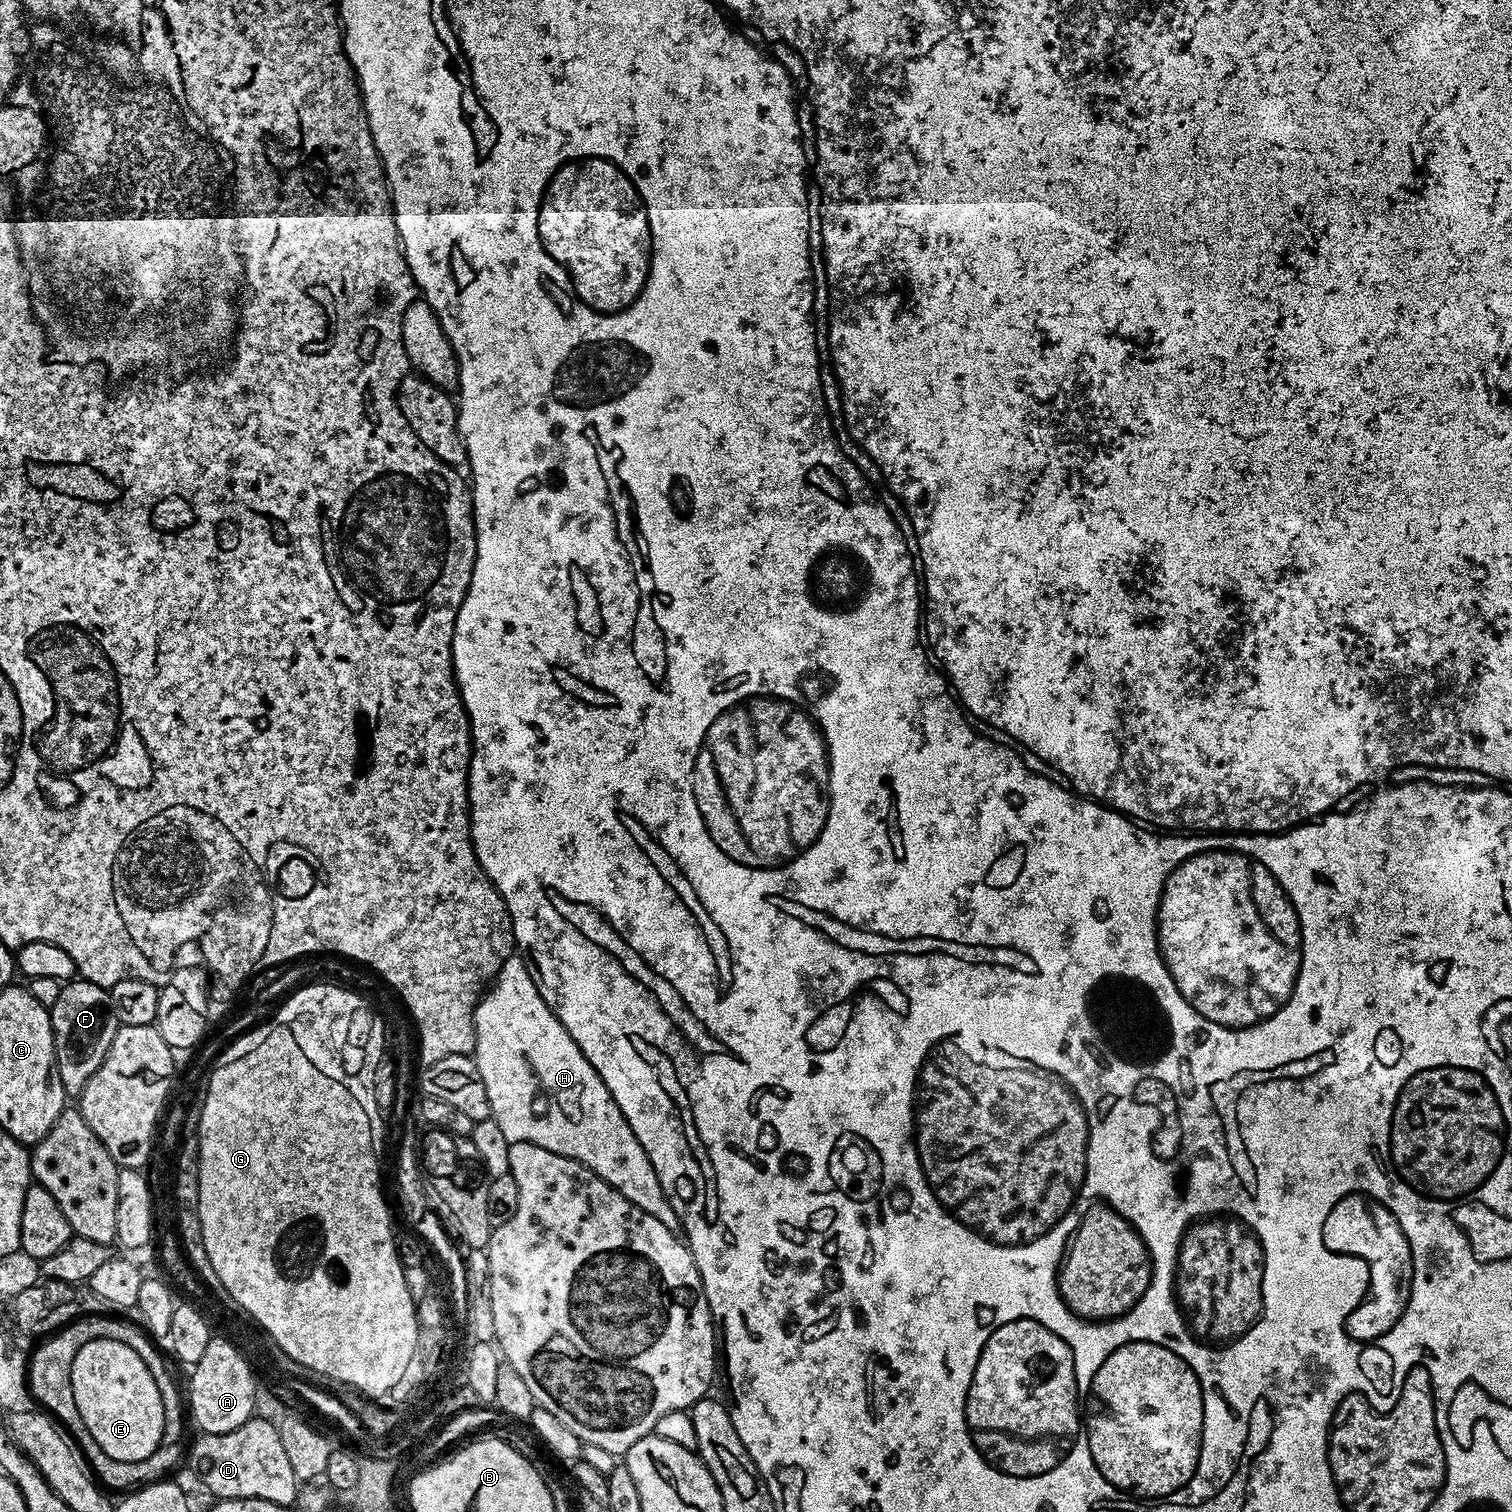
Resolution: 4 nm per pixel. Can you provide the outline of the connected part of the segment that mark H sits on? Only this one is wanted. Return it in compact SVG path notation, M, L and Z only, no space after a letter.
M519 955L509 956L490 990L485 991L476 1005L474 1059L478 1074L482 1074L482 1082L486 1086L486 1098L490 1098L491 1119L498 1122L498 1127L502 1129L502 1134L506 1134L508 1141L534 1142L534 1146L542 1146L542 1150L554 1150L554 1154L562 1154L577 1160L579 1164L585 1164L594 1170L594 1174L598 1174L598 1178L614 1186L614 1190L621 1192L643 1212L654 1214L662 1226L679 1229L680 1220L658 1182L658 1174L654 1174L650 1158L646 1158L646 1150L642 1150L634 1130L630 1130L622 1110L618 1110L610 1090L606 1090L594 1066L590 1066L574 1038L570 1038L566 1026L562 1026L560 1019L542 998L535 975L530 971L525 957Z

